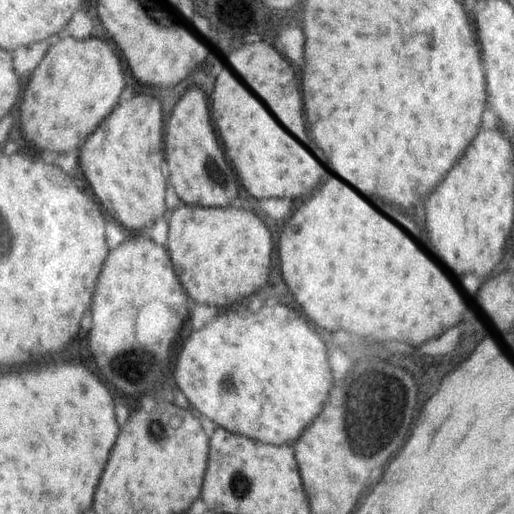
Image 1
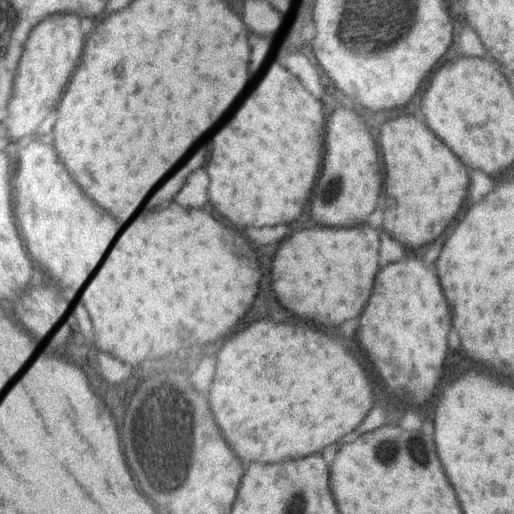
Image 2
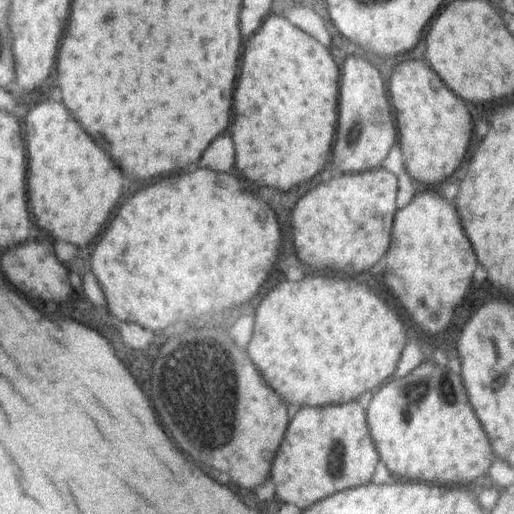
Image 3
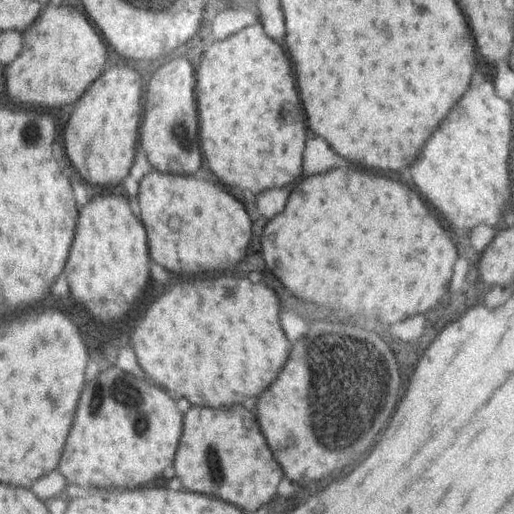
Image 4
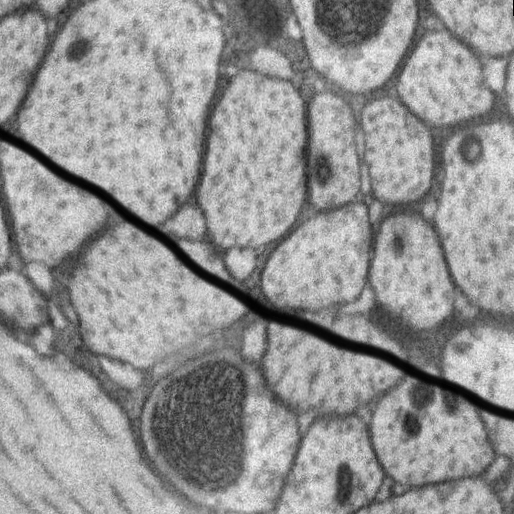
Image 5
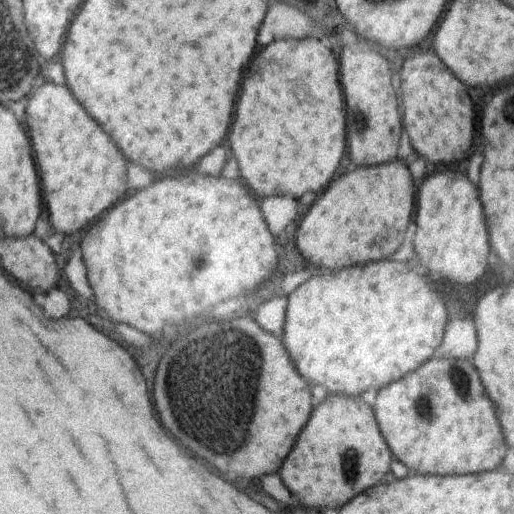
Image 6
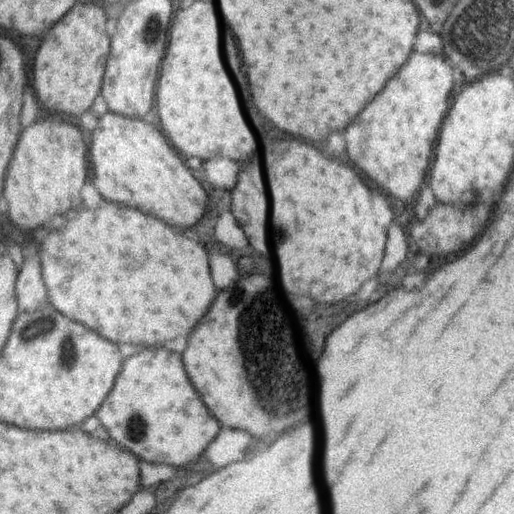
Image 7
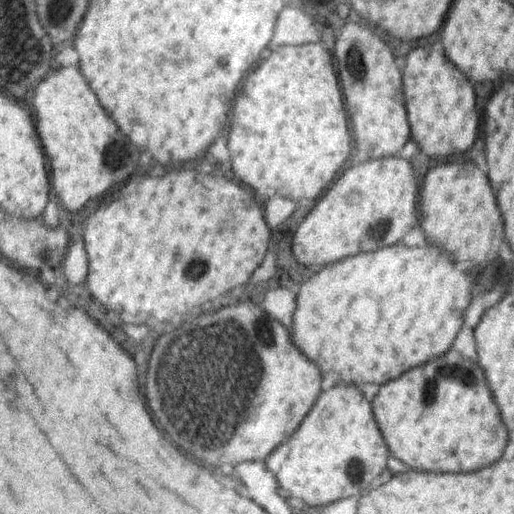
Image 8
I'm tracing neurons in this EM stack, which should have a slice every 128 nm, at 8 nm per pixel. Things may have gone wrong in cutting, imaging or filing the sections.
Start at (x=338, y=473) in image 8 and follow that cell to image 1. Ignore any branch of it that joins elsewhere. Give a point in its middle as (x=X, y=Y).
(x=262, y=483)

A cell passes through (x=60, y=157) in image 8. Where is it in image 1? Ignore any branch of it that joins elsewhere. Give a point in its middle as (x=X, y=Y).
(x=468, y=218)

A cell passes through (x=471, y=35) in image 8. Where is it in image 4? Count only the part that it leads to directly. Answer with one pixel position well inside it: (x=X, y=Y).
(x=61, y=56)

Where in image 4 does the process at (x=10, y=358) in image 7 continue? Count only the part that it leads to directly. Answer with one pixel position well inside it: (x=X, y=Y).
(x=125, y=434)

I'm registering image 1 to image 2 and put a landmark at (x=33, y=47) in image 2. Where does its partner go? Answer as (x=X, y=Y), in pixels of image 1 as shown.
(x=512, y=13)

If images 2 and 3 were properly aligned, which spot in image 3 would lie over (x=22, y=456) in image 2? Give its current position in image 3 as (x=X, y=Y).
(x=47, y=433)

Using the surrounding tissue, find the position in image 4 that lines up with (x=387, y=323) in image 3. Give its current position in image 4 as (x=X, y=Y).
(x=163, y=339)

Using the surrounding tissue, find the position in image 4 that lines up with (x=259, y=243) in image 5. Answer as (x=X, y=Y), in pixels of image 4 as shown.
(x=247, y=182)

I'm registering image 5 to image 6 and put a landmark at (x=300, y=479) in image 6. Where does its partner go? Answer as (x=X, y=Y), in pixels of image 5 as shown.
(x=300, y=498)

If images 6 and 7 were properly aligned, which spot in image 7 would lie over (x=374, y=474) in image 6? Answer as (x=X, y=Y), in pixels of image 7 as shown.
(x=120, y=441)

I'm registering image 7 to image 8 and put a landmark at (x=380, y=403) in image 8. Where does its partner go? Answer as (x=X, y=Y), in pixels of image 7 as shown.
(x=109, y=350)

